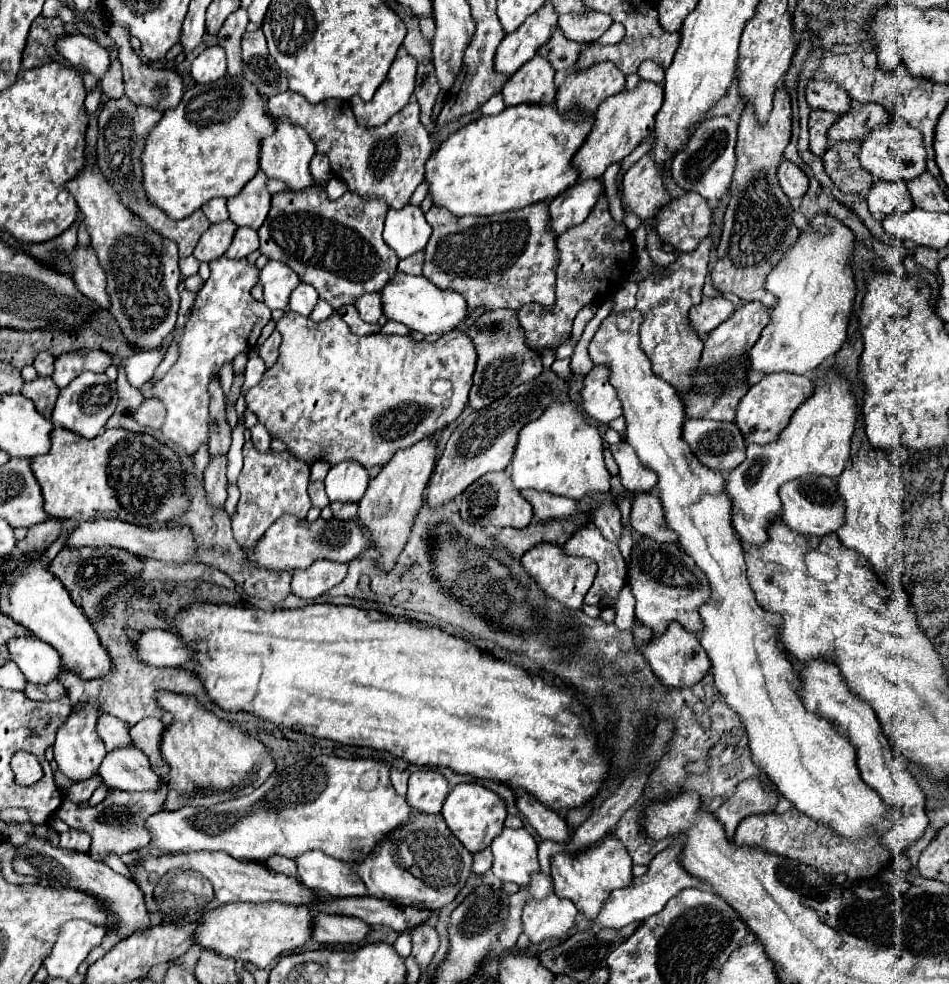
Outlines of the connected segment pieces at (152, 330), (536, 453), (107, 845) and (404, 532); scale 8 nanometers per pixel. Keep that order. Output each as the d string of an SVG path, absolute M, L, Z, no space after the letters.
M87 163L81 175L67 183L67 189L83 213L87 233L91 235L91 245L107 273L107 293L111 297L109 311L117 319L125 339L137 351L163 349L165 337L169 337L177 323L179 309L177 285L181 273L177 265L177 245L157 235L125 205L121 205L119 195L107 183L99 167L91 167Z
M571 389L565 391L565 399L555 397L541 417L521 427L509 471L513 487L519 491L531 487L577 501L587 493L609 491L611 475L603 461L603 437L597 427L587 421L581 403L573 399Z
M161 779L161 785L155 791L129 793L129 791L113 789L99 805L87 807L87 809L81 809L79 805L65 799L63 805L57 809L57 817L63 819L69 827L83 829L93 837L93 845L91 845L93 859L97 859L97 855L99 855L99 859L103 859L109 853L123 855L133 849L141 849L141 847L149 845L149 841L153 837L149 837L149 829L145 829L145 821L147 821L147 817L151 817L153 813L159 813L163 809L165 795L167 795L167 781Z
M439 433L433 437L425 437L425 441L419 441L417 445L411 445L409 449L397 451L387 465L381 467L379 475L369 481L369 487L359 501L359 519L373 535L373 545L381 549L379 565L383 569L391 569L405 547L413 519L423 507L423 491L427 487L427 481L435 467L435 453L437 453L437 439Z

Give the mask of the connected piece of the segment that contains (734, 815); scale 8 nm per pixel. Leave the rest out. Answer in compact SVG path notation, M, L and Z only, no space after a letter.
M751 777L745 779L741 785L737 785L737 791L721 803L721 807L715 811L717 821L723 823L723 829L727 833L727 839L733 839L737 825L751 815L763 815L773 813L781 793L765 777Z

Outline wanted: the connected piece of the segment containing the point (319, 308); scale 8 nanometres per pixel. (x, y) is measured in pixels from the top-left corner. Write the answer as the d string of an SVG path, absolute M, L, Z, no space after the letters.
M319 301L319 303L315 305L315 309L313 309L313 313L309 315L309 319L315 321L315 323L319 323L319 321L325 321L325 319L332 314L333 308L329 307L329 305L325 305L325 301Z

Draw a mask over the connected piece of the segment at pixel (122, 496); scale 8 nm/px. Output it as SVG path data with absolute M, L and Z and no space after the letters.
M55 427L53 433L51 433L51 449L49 453L45 455L37 455L31 459L31 469L33 469L33 475L37 477L37 483L41 485L41 493L43 493L43 499L45 499L45 513L55 517L55 519L75 519L75 521L95 521L95 519L109 519L109 517L119 517L127 523L135 523L135 525L151 525L151 523L157 523L157 525L163 525L179 515L185 513L185 509L189 507L189 501L187 497L183 495L183 471L181 471L181 465L179 465L179 459L177 455L165 447L163 443L159 443L157 439L153 439L151 435L143 435L143 433L133 433L133 431L125 431L125 429L107 429L103 435L97 435L95 439L81 439L79 435L73 435L71 431L67 429L61 429L61 427Z

